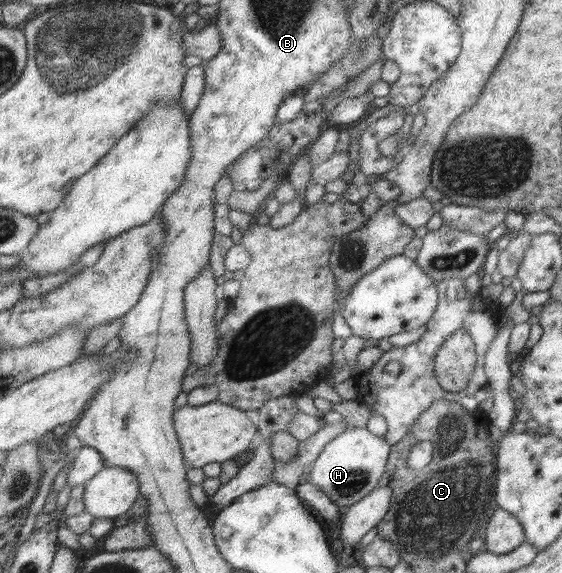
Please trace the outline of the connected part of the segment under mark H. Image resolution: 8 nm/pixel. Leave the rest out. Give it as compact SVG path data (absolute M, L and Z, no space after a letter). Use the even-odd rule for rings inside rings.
M366 427L345 429L323 446L311 464L310 476L306 480L319 487L344 510L377 486L385 471L390 447L382 437L375 437Z

